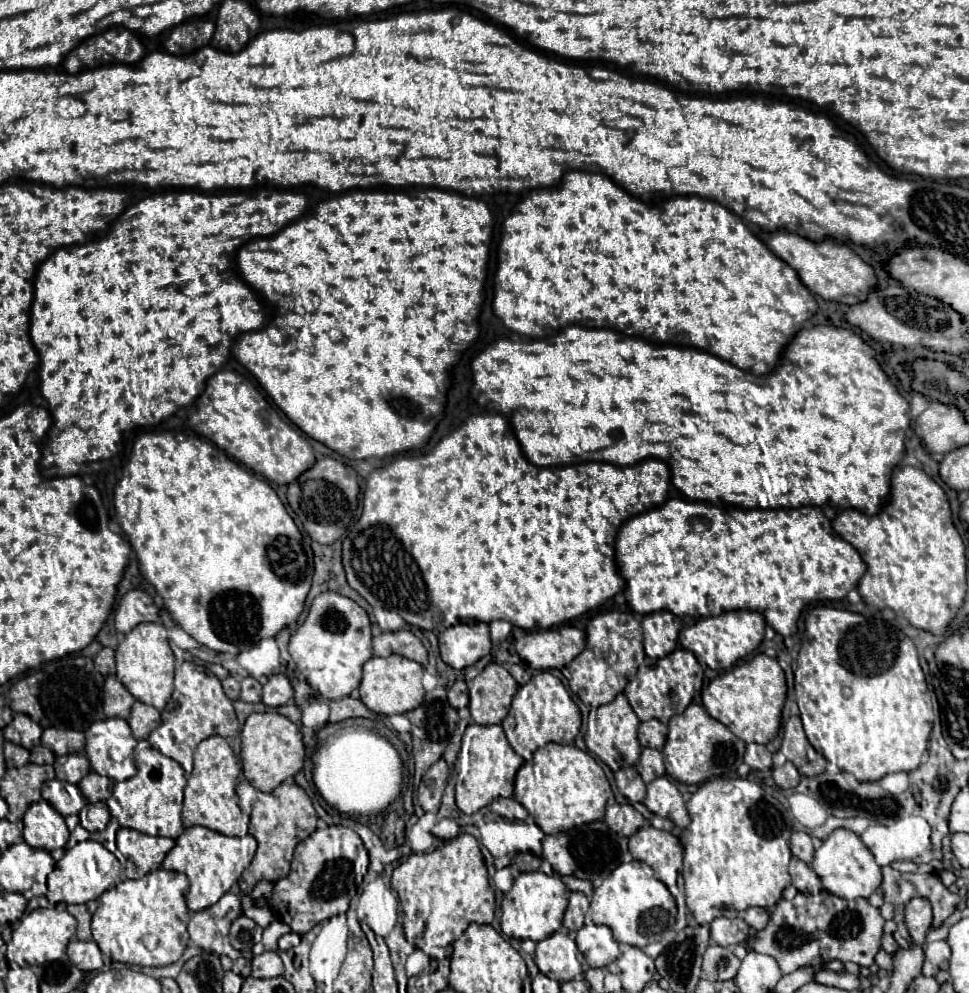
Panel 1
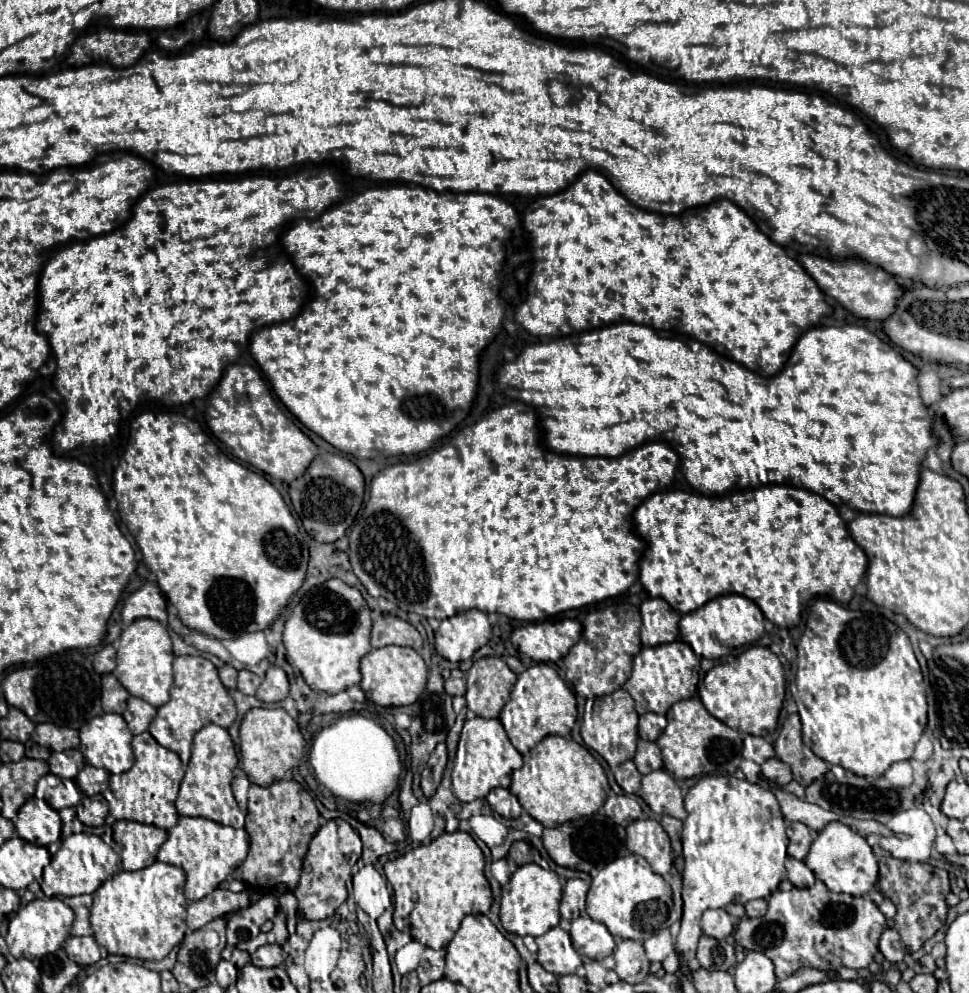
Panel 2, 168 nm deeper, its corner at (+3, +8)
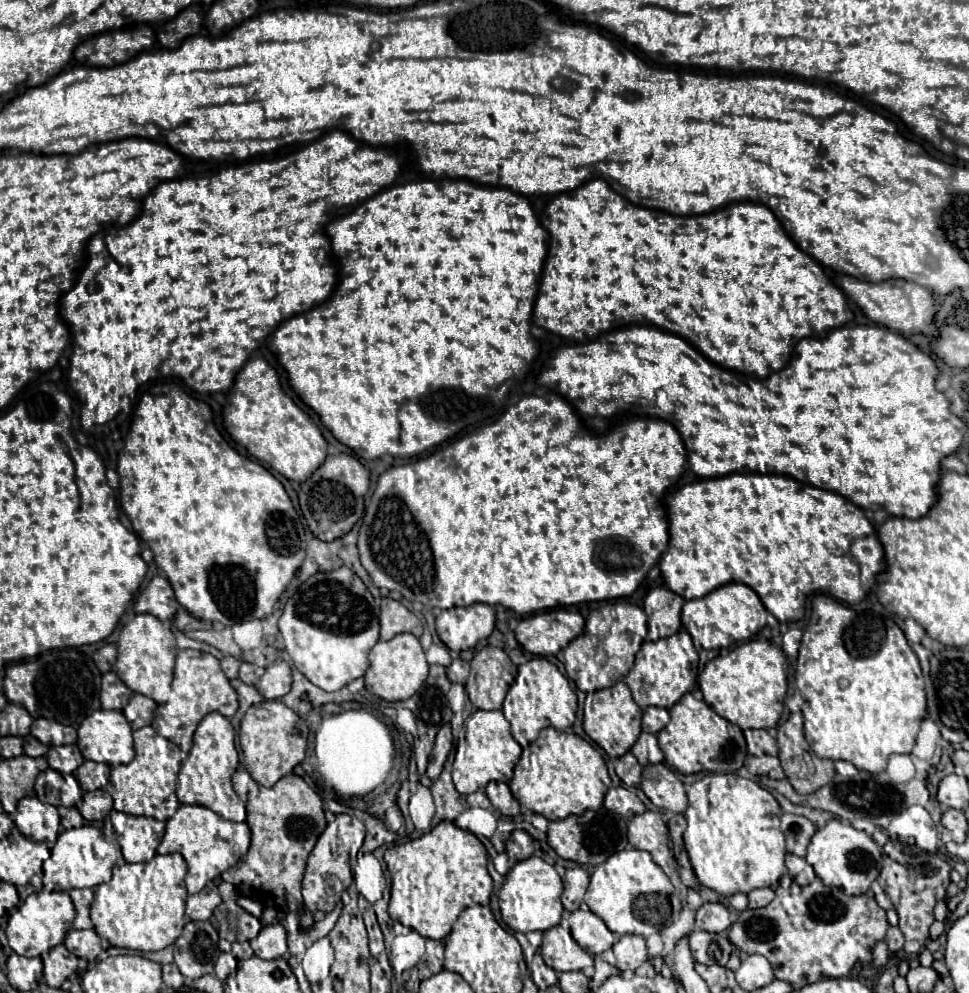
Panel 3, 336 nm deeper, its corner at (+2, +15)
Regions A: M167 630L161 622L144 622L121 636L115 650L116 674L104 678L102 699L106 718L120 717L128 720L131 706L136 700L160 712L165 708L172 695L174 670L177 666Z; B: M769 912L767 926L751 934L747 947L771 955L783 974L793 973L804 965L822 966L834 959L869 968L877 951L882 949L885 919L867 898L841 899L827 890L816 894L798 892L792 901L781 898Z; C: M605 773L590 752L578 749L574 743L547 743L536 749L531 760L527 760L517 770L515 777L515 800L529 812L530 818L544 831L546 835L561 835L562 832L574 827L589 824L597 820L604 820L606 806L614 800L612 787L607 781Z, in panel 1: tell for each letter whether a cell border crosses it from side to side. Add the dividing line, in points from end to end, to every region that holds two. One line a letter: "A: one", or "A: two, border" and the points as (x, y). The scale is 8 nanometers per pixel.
A: two, border (116, 674), (116, 678), (136, 699)
B: one
C: one

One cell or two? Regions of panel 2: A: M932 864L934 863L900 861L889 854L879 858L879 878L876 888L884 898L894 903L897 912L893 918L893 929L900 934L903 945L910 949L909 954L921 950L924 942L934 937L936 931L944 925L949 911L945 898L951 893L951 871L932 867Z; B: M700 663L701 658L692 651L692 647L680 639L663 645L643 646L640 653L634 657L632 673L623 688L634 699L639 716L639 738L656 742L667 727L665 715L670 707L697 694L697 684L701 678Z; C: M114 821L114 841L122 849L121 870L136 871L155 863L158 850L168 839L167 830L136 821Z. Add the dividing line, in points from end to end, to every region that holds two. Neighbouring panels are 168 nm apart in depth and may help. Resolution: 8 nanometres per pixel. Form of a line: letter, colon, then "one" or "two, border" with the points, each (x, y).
A: one
B: two, border (638, 715), (650, 711), (664, 716)
C: one

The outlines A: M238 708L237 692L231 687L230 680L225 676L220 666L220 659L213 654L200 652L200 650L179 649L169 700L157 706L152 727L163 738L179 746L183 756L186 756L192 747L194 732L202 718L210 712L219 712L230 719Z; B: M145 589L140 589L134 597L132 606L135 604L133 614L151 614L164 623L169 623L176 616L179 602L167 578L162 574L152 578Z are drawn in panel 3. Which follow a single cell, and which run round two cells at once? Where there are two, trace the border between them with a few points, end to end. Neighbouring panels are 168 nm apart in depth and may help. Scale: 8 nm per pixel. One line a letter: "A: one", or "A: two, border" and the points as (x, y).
A: one
B: one

